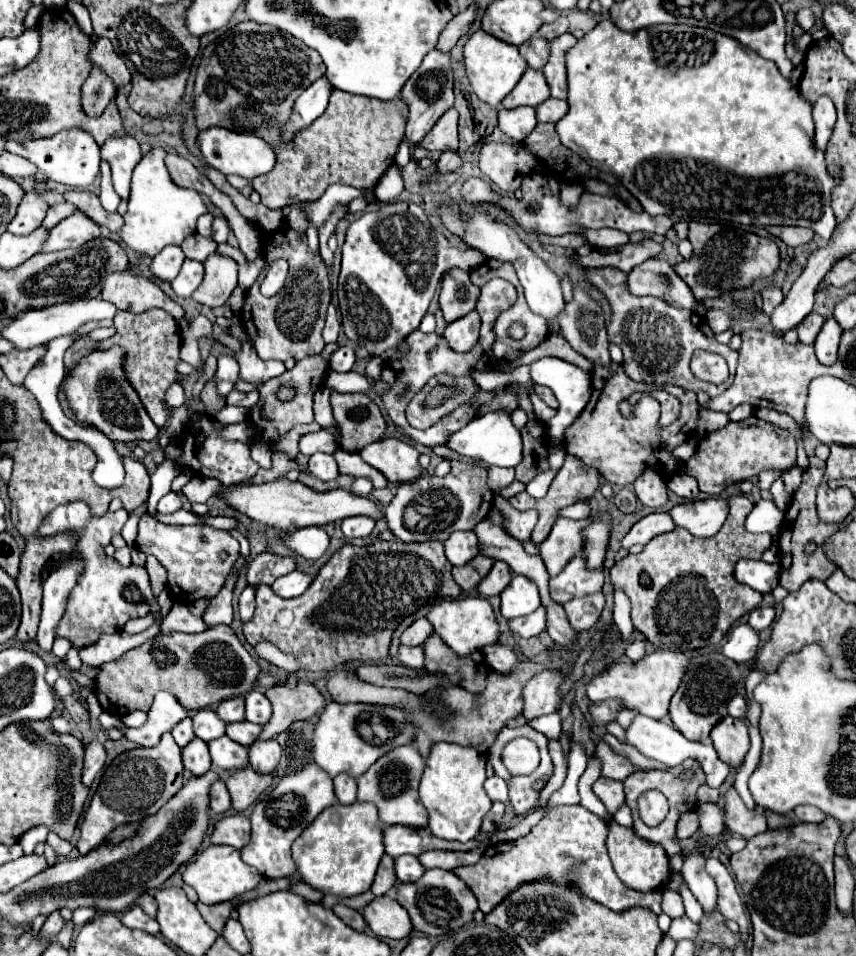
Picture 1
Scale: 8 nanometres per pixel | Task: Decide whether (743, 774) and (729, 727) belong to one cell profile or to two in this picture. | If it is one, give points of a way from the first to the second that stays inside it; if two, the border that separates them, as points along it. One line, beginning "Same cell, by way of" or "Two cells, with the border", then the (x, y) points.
Two cells, with the border (736, 768), (739, 767), (739, 765), (742, 765), (748, 751), (750, 750), (751, 741), (749, 735), (749, 725)

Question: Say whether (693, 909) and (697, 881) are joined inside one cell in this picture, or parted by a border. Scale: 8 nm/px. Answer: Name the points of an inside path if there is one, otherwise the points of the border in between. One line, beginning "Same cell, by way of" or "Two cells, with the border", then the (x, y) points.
Two cells, with the border (684, 882), (692, 891), (694, 898), (696, 898), (696, 900), (700, 903), (700, 906), (702, 906), (705, 915)

